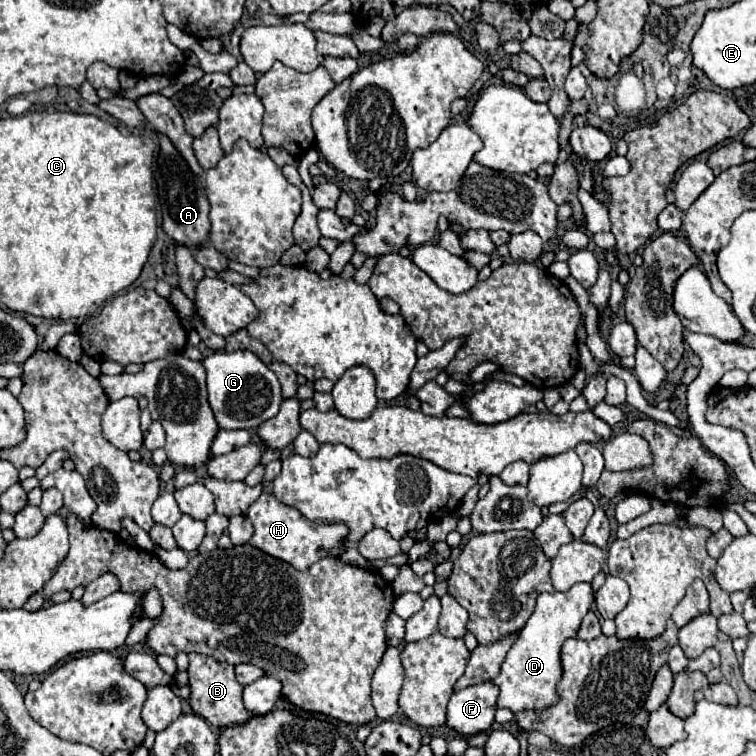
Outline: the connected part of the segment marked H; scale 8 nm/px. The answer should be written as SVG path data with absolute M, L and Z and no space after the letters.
M261 493L261 497L249 507L247 517L255 527L255 533L249 543L285 563L291 563L299 571L307 571L321 557L337 555L339 545L345 543L347 535L345 525L317 525L305 519L297 509L279 503L271 493Z

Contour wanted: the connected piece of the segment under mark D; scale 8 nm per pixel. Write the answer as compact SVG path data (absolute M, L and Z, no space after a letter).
M577 583L569 591L553 591L553 593L541 593L537 597L537 605L529 621L519 633L519 639L509 649L501 673L493 679L493 683L499 687L499 701L497 707L505 707L511 711L523 711L523 709L545 709L549 705L555 705L559 701L555 693L555 685L561 677L561 659L559 651L565 639L575 637L579 631L579 625L593 603L593 589L591 583Z

